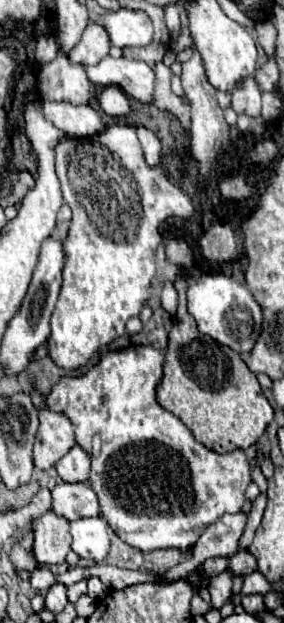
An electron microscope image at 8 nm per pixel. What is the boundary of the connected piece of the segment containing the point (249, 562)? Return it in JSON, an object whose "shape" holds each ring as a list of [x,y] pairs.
{"shape":[[[240,550],[230,558],[228,570],[232,572],[232,576],[248,576],[256,570],[256,560],[248,550]]]}

